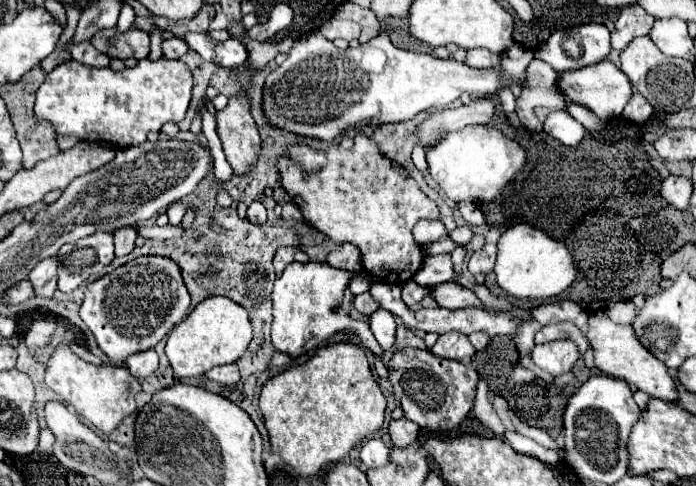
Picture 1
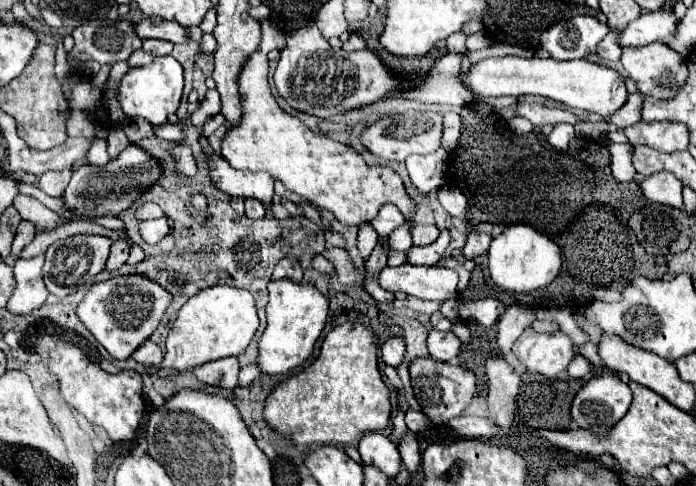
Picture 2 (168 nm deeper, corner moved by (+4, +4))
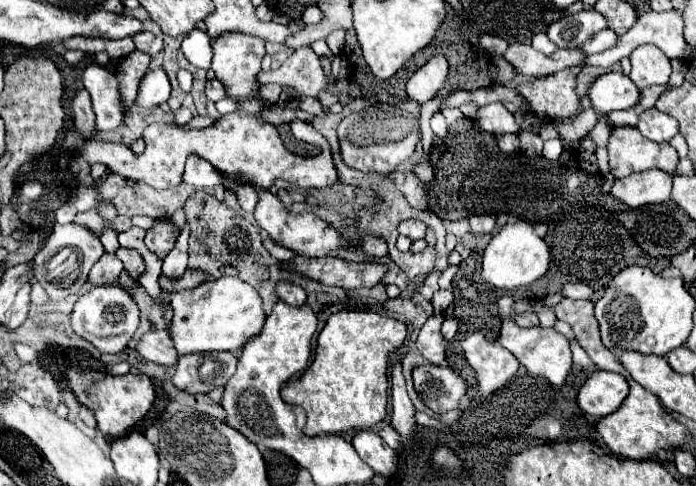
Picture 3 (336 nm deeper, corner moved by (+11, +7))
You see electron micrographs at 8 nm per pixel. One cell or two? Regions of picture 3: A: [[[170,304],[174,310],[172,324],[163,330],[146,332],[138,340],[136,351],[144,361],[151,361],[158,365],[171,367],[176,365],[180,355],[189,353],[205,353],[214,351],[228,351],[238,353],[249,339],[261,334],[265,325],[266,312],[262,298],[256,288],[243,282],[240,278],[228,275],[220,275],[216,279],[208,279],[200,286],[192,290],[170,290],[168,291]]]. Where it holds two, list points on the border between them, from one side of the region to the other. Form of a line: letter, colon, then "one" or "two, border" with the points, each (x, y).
A: two, border (170, 327), (169, 334), (173, 347), (180, 354)

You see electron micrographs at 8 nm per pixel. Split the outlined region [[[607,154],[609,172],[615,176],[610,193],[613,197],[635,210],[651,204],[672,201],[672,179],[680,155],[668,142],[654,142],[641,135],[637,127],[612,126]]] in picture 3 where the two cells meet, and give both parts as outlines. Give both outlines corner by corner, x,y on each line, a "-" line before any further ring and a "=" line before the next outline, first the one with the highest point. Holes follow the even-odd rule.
612,126
610,129
609,141
607,142
607,154
609,155
609,172
616,179
629,176
644,170
659,169
668,174
675,175
676,166
680,155
668,142
654,142
641,135
637,127
632,126
=
659,169
644,170
615,179
610,193
635,210
651,204
672,201
673,175

